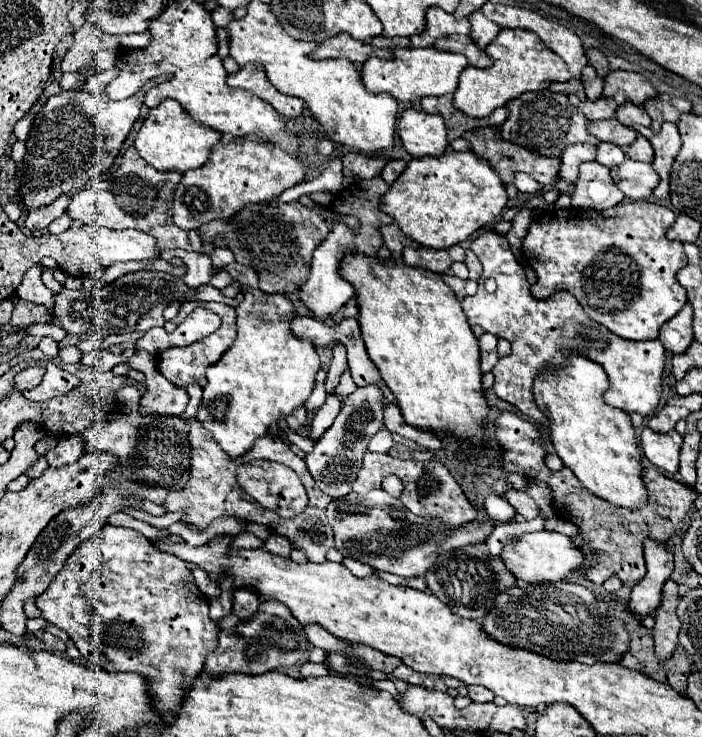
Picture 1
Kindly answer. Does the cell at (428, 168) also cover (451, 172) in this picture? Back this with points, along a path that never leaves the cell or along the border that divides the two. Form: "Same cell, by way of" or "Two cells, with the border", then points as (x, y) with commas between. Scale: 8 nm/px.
Same cell, by way of (433, 168)

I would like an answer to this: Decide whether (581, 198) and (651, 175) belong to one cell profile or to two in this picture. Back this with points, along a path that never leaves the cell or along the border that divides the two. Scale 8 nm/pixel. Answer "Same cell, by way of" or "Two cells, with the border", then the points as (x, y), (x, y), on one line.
Two cells, with the border (610, 169), (610, 175), (613, 179), (613, 182), (617, 185), (617, 188), (619, 188), (619, 190), (621, 190), (621, 192), (626, 196), (626, 200)

